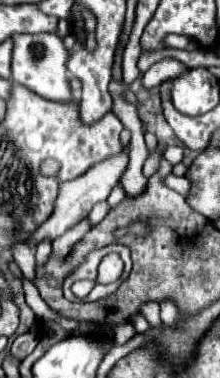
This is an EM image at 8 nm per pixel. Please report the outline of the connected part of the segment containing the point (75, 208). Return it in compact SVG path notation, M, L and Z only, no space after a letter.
M124 150L124 152L114 154L114 156L110 156L110 158L102 160L102 162L96 162L96 164L94 164L88 172L84 172L82 176L78 176L78 178L74 178L74 180L70 180L70 182L60 184L60 192L58 192L58 198L56 198L52 216L34 232L34 236L30 238L30 242L32 242L32 244L38 244L38 242L44 240L44 238L54 240L54 238L62 236L62 232L66 232L68 228L72 228L76 222L80 222L80 220L92 210L92 206L94 206L96 202L102 202L102 200L108 198L110 190L120 182L120 178L122 178L126 166L128 166L128 152Z

